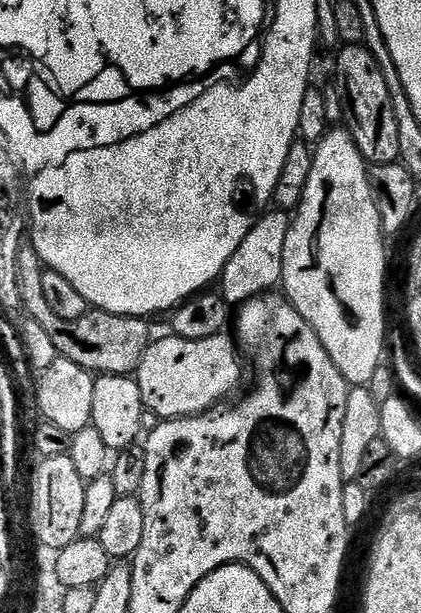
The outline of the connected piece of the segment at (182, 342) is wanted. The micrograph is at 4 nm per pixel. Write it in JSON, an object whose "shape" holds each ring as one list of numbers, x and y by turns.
{"shape":[[220,332,208,339,180,339,167,335,159,341,158,338,151,340,136,370,143,406,169,419,195,417,225,402,225,397,242,381,243,361,235,342,231,338,230,342,226,336,225,332]]}

